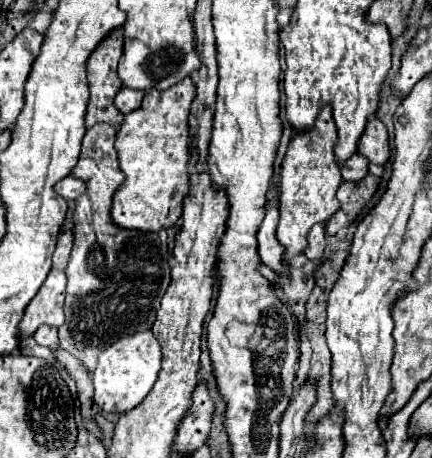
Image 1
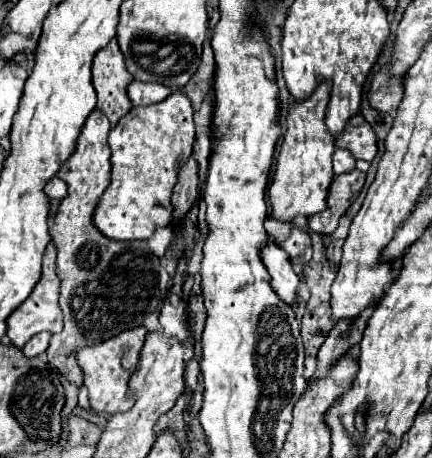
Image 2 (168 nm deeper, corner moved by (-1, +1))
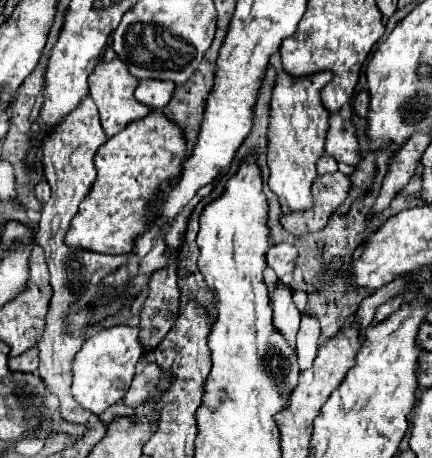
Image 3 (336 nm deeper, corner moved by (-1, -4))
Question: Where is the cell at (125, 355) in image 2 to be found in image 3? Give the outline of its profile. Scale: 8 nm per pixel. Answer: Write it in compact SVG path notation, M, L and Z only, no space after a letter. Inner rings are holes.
M123 324L107 328L107 330L99 330L91 338L87 338L83 348L75 354L73 396L91 414L99 416L117 400L121 400L125 392L129 390L131 380L135 376L135 366L143 354L143 348L139 348L137 336L139 336L139 328L131 328Z

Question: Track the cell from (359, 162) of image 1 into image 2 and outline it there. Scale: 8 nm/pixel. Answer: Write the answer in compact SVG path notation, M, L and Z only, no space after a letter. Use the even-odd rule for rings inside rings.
M337 147L335 155L333 155L333 171L335 171L335 175L349 173L353 169L355 169L355 157L351 155L351 151Z

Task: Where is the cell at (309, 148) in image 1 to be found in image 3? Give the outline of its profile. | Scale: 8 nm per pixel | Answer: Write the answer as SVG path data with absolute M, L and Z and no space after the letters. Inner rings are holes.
M331 70L309 74L303 78L277 74L267 130L267 166L269 166L269 188L287 200L291 210L311 208L311 180L315 180L315 162L323 156L327 136L329 112L321 104L321 88L331 80Z

